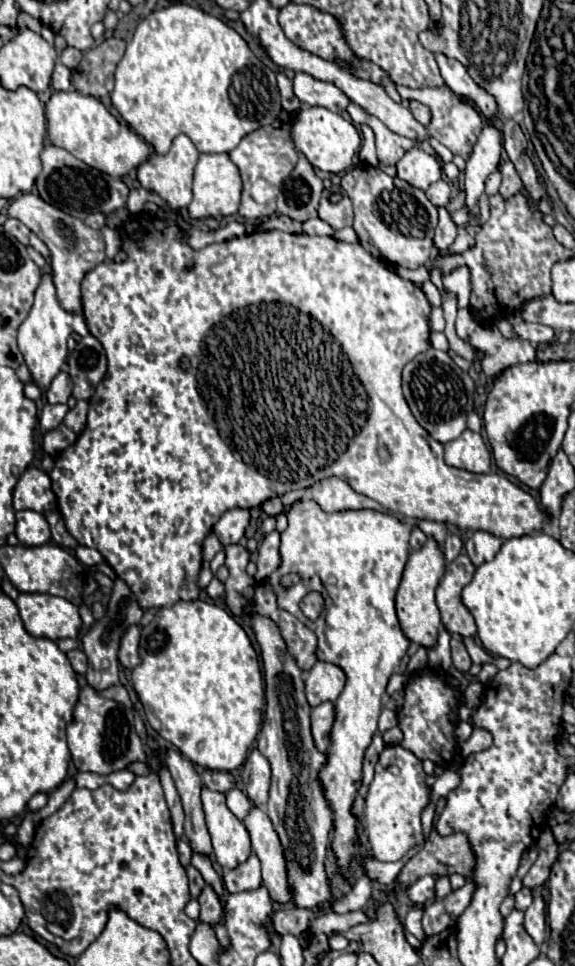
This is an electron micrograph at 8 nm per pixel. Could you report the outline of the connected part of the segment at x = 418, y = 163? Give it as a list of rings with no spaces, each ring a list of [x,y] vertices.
[[[412,148],[408,150],[396,164],[398,168],[398,178],[406,180],[408,184],[426,190],[432,182],[442,178],[442,170],[438,162],[426,154],[422,148]]]

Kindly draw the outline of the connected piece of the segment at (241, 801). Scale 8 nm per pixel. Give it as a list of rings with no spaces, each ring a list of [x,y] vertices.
[[[230,790],[230,792],[226,792],[226,802],[228,802],[228,808],[234,812],[234,816],[236,816],[238,820],[244,820],[246,814],[250,812],[250,808],[252,808],[252,802],[250,802],[248,796],[242,794],[240,790]]]

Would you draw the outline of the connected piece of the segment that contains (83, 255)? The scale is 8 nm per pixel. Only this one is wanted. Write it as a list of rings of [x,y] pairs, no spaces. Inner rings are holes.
[[[22,194],[14,198],[8,206],[8,216],[24,222],[50,250],[50,266],[54,284],[58,290],[58,300],[66,312],[82,314],[82,296],[80,296],[80,284],[82,278],[98,264],[106,260],[104,254],[104,240],[100,230],[88,228],[82,220],[62,212],[60,208],[40,200],[38,194]]]

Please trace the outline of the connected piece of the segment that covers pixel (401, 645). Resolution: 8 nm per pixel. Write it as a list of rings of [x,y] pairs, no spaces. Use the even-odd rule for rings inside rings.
[[[314,500],[296,502],[286,512],[286,518],[288,528],[282,532],[280,544],[282,564],[272,572],[270,582],[276,590],[282,590],[280,578],[300,570],[298,562],[310,564],[318,572],[332,598],[332,604],[326,610],[326,638],[336,656],[334,664],[346,672],[346,690],[342,690],[342,696],[336,700],[328,762],[320,772],[326,800],[334,810],[332,850],[338,866],[346,870],[354,858],[358,820],[350,814],[350,808],[356,798],[356,788],[360,786],[364,750],[378,730],[382,694],[386,692],[388,678],[396,666],[400,666],[400,660],[410,646],[410,640],[402,634],[396,618],[394,596],[410,554],[408,540],[414,524],[378,510],[342,510],[328,514]]]

